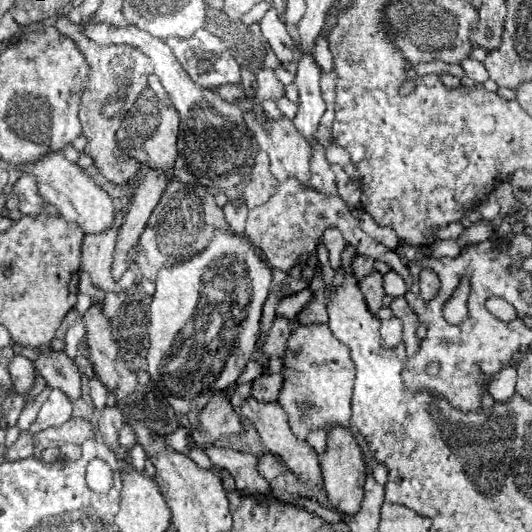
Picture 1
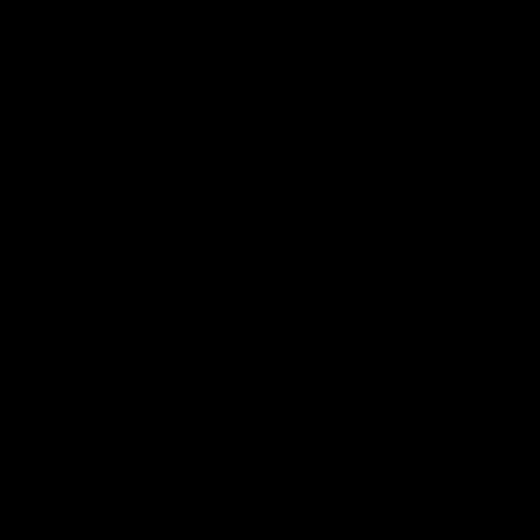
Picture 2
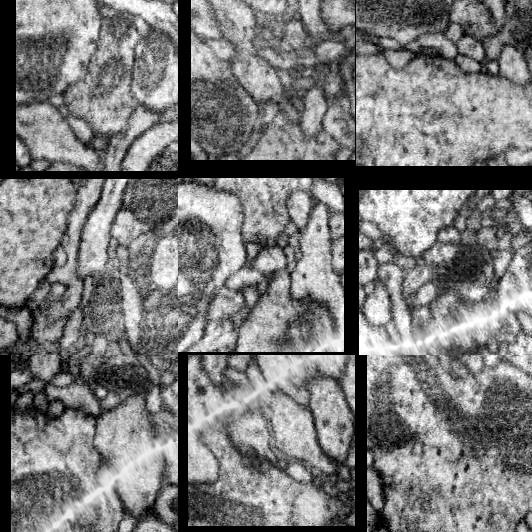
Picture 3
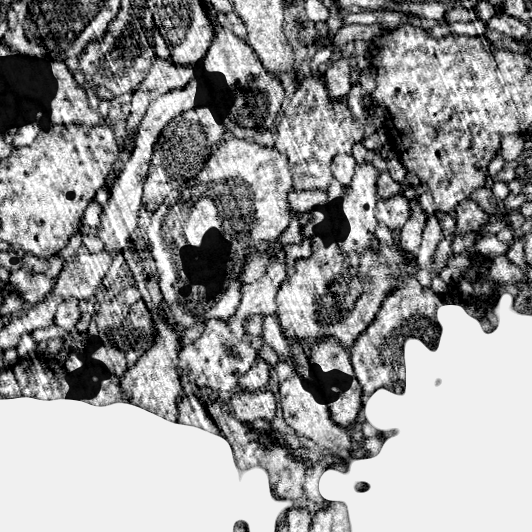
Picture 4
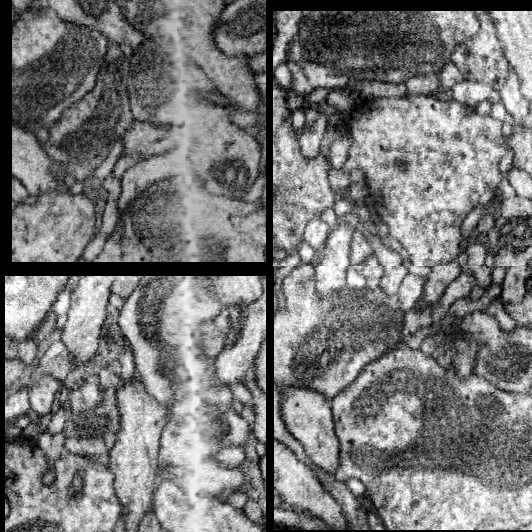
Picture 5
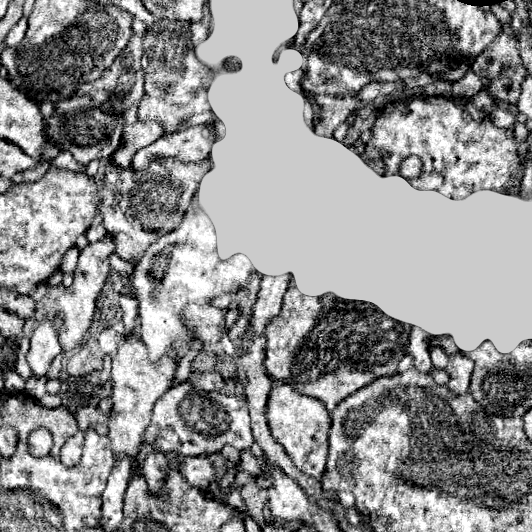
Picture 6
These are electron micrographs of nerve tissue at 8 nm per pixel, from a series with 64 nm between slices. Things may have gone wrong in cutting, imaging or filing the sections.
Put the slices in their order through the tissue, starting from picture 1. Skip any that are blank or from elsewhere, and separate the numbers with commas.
1, 3, 4, 5, 6

